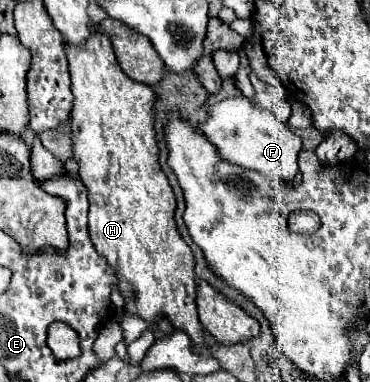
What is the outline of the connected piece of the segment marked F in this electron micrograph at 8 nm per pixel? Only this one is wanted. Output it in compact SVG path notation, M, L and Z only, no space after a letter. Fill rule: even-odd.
M255 73L250 75L250 79L255 91L254 99L236 95L214 103L208 109L208 119L198 123L198 131L216 147L224 161L260 171L268 177L280 177L290 183L298 173L298 151L302 149L302 141L288 129L286 123L276 119L271 97L274 88L261 81Z

